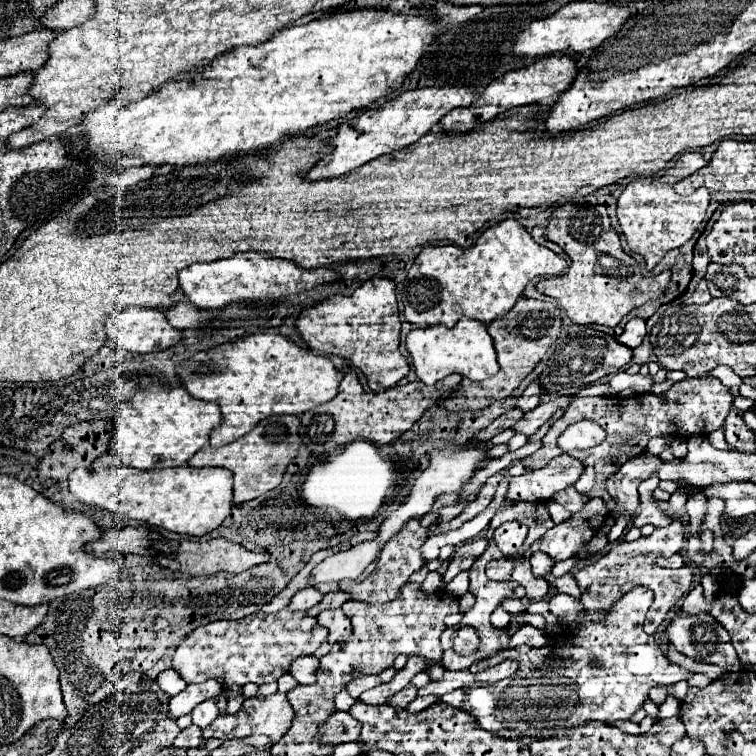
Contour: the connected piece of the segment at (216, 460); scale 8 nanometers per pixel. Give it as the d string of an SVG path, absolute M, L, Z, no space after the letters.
M274 415L266 421L260 421L246 437L240 437L238 441L232 441L230 445L218 447L218 449L202 449L198 451L188 465L192 467L226 467L234 473L234 503L244 503L250 499L256 499L264 495L266 491L278 487L282 481L282 475L290 461L296 457L300 447L298 437L300 419L296 415Z

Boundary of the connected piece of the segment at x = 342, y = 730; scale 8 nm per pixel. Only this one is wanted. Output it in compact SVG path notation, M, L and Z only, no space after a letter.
M338 711L334 715L330 715L320 727L318 727L318 737L322 741L322 745L338 745L338 743L346 743L346 741L356 741L360 735L360 727L358 721L346 713L346 711Z

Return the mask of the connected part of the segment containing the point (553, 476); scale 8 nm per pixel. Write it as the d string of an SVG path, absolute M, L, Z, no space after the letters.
M562 453L554 457L546 467L534 469L520 477L514 477L506 495L506 503L510 501L546 501L554 493L574 485L582 475L582 461Z

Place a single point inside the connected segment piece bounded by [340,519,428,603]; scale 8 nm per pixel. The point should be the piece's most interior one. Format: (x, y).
(400, 557)

